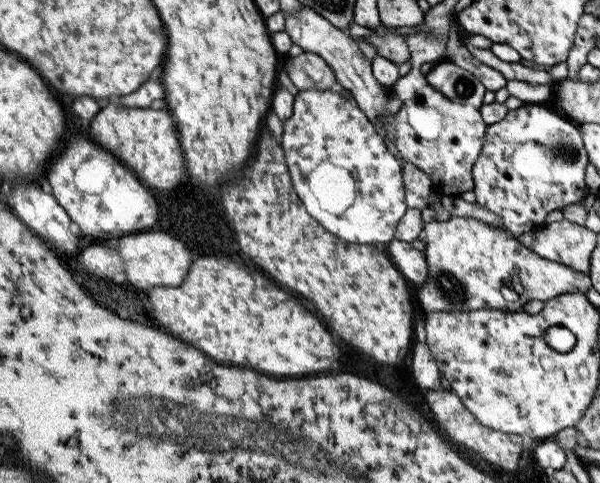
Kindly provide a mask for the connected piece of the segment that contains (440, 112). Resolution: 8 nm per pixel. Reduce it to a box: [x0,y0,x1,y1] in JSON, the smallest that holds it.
[393,84,487,197]

